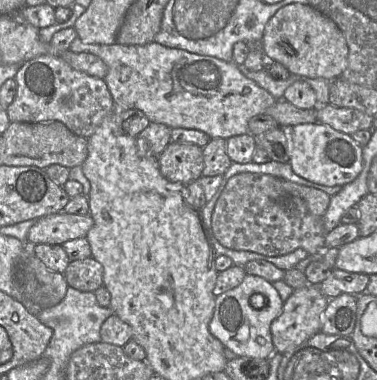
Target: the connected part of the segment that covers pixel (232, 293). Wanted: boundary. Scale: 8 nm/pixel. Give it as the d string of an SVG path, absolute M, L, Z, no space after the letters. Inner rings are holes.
M247 274L240 285L215 298L209 331L238 357L269 359L277 352L272 342L271 324L281 315L283 305L284 301L272 283L262 277ZM254 294L266 297L264 307L256 309L251 305L250 299Z

